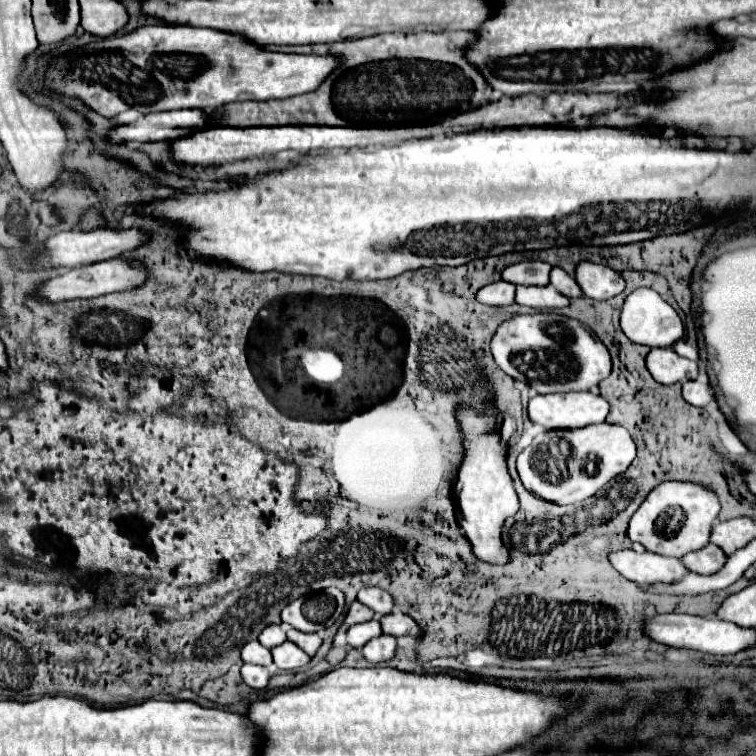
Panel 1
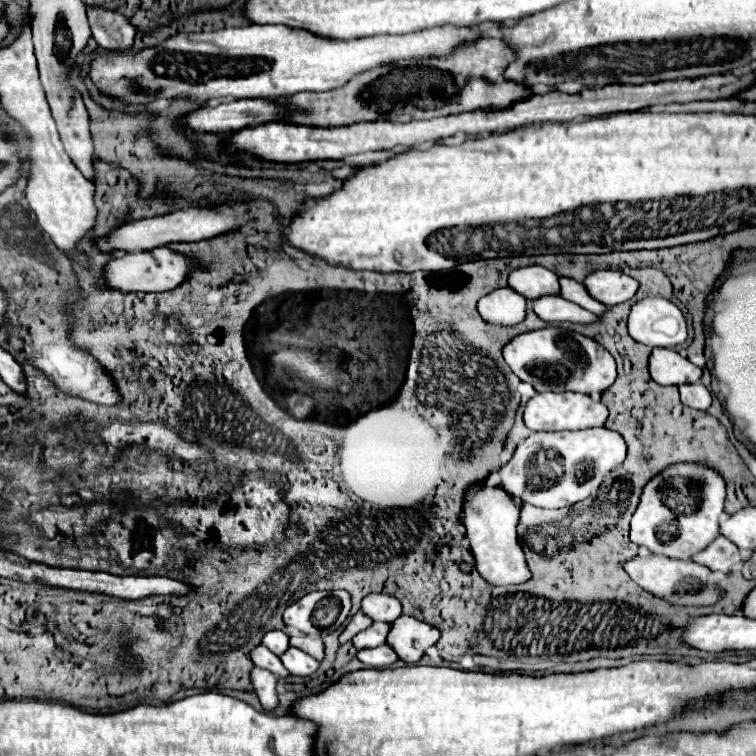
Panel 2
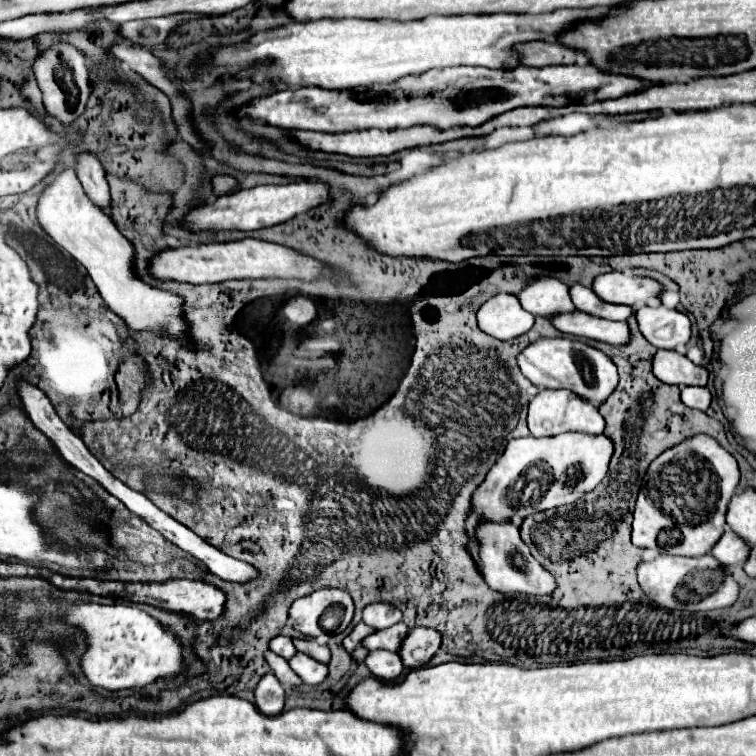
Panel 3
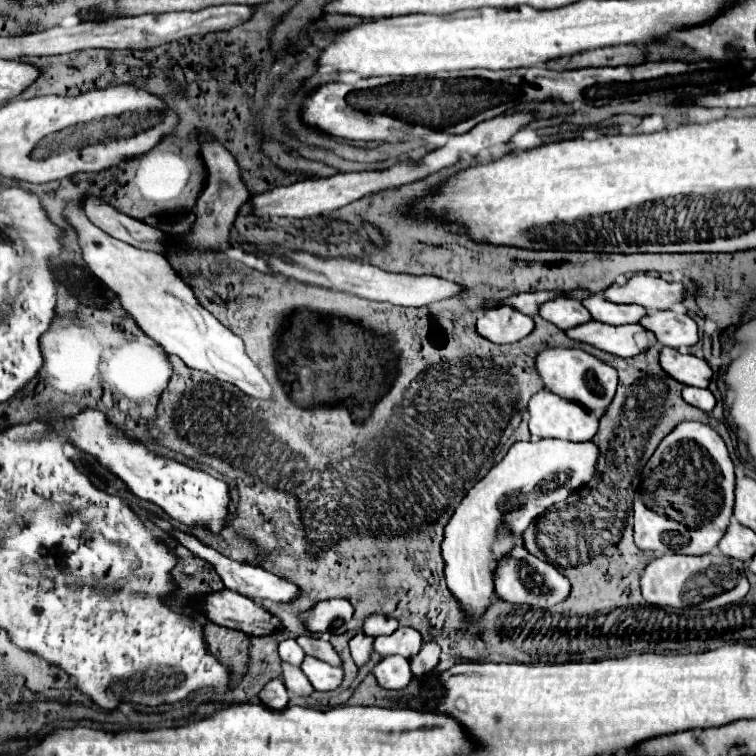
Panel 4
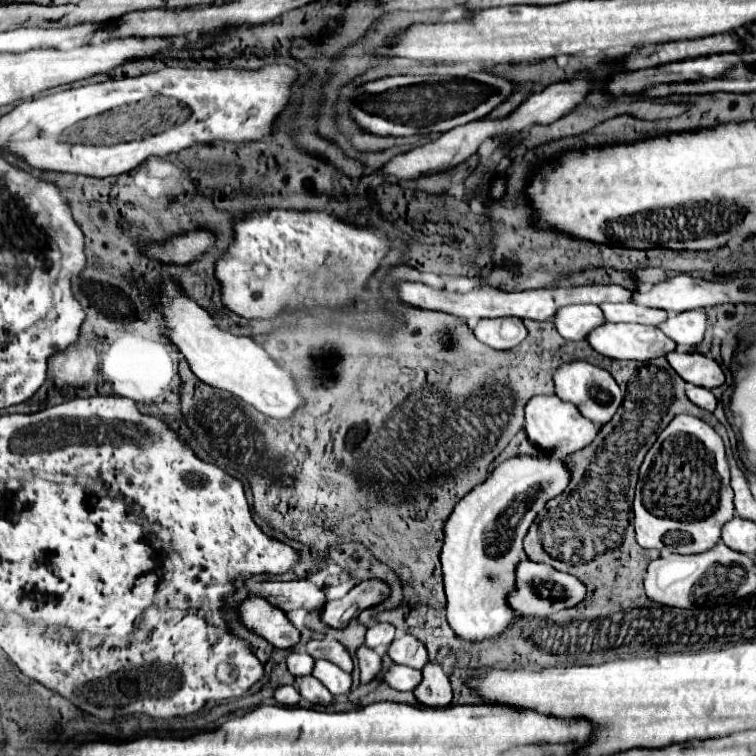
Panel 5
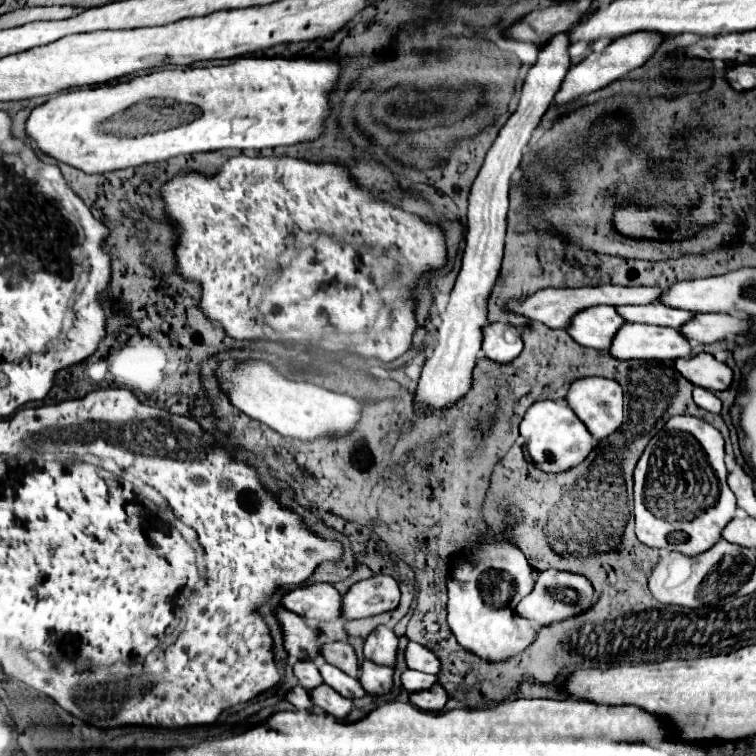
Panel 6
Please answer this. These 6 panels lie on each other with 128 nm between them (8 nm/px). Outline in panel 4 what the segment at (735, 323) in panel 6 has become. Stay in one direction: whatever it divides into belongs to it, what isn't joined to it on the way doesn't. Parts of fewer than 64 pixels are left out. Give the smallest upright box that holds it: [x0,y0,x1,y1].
[640,310,698,348]

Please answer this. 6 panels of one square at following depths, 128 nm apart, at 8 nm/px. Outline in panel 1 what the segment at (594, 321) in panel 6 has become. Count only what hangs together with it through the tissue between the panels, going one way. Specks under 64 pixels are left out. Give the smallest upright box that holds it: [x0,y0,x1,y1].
[502,260,552,284]

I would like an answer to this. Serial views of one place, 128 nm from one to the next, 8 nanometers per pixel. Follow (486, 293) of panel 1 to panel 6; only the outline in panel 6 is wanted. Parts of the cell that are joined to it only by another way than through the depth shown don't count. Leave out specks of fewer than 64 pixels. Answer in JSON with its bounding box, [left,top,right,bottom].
[482,322,522,362]

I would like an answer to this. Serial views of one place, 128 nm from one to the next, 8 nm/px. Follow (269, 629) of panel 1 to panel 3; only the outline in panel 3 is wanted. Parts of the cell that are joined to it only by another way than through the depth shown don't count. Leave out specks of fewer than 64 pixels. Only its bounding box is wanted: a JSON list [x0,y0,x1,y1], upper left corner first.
[270,636,296,660]

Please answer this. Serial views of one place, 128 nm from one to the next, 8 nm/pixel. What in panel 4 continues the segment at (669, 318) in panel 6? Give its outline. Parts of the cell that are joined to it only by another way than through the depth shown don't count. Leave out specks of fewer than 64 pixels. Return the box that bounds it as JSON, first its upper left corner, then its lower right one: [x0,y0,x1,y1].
[582,292,646,326]

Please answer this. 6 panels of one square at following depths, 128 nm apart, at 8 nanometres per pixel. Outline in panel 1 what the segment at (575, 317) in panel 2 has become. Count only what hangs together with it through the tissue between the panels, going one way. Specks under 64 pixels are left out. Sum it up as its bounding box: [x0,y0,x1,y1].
[516,286,570,310]

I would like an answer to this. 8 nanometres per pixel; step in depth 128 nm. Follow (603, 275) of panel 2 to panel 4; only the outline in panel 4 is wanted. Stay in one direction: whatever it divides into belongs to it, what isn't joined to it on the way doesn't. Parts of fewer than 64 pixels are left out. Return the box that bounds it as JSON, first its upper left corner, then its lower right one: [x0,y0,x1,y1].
[604,274,684,310]

